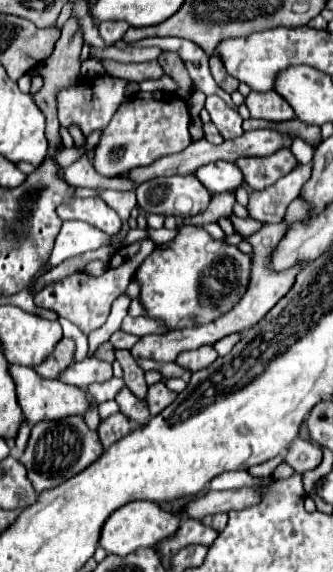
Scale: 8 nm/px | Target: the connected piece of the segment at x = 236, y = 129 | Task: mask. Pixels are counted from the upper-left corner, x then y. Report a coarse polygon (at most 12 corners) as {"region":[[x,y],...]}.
{"region":[[217,95],[205,109],[223,139],[241,137],[241,115]]}

